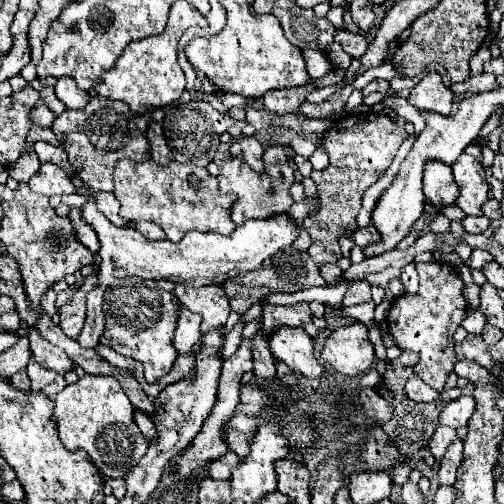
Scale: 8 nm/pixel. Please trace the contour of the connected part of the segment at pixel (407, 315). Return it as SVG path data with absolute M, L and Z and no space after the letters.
M421 262L417 264L419 272L419 292L415 296L403 294L393 300L393 306L387 314L387 326L395 340L395 346L401 352L415 352L419 356L417 366L413 368L433 390L441 392L445 388L447 376L451 374L457 358L453 350L453 334L461 320L467 314L467 302L463 298L463 280L459 274L445 262Z

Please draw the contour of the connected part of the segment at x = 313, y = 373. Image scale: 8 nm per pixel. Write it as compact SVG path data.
M279 328L273 332L271 340L271 354L273 358L285 362L291 370L299 372L305 378L321 378L325 368L313 354L313 340L303 328Z

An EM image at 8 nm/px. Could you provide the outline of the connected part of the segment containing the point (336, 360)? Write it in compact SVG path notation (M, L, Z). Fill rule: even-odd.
M355 322L331 332L325 340L321 358L345 376L361 376L375 362L373 344L363 322Z

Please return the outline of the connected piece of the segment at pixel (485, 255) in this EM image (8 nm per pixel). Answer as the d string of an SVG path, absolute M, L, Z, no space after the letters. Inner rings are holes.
M475 248L467 264L469 264L471 268L475 268L475 270L479 270L481 266L485 266L485 264L487 264L487 262L491 262L491 260L493 260L493 256L491 256L491 254L487 252L487 250L479 250L479 248Z

